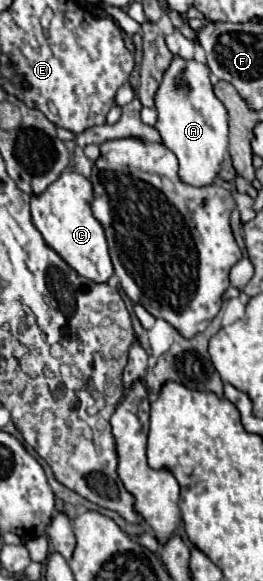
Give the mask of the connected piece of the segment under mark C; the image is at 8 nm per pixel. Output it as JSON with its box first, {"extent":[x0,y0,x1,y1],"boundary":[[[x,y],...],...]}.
{"extent":[32,170,114,282],"boundary":[[[64,170],[56,182],[52,182],[42,194],[32,196],[32,220],[44,236],[46,244],[54,248],[80,276],[94,282],[108,282],[114,274],[108,256],[108,244],[102,224],[94,218],[92,210],[92,184],[88,178],[74,170]]]}

